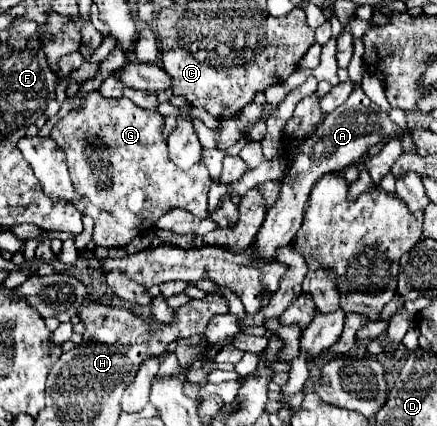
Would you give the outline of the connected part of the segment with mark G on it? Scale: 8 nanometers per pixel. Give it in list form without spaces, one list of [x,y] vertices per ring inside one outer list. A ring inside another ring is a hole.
[[[93,91],[53,127],[51,137],[63,147],[73,185],[85,199],[85,203],[73,205],[95,219],[91,237],[95,245],[125,249],[139,233],[151,229],[153,221],[169,207],[187,209],[199,219],[209,215],[207,195],[213,181],[205,165],[199,161],[189,171],[181,171],[169,159],[165,117],[153,109],[141,109],[129,99],[105,99]]]

